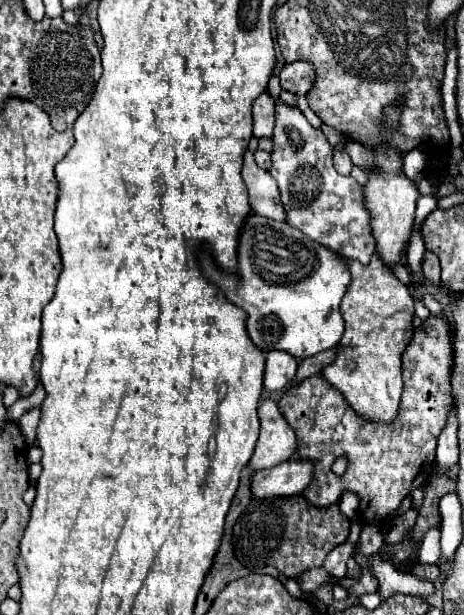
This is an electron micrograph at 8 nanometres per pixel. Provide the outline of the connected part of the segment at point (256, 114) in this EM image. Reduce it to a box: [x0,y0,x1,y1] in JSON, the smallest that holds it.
[252,92,274,138]

